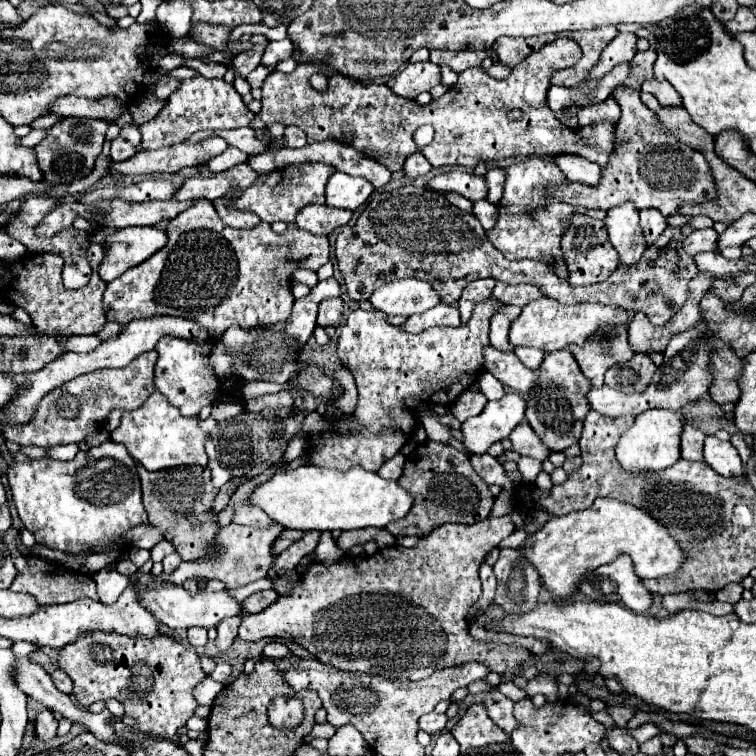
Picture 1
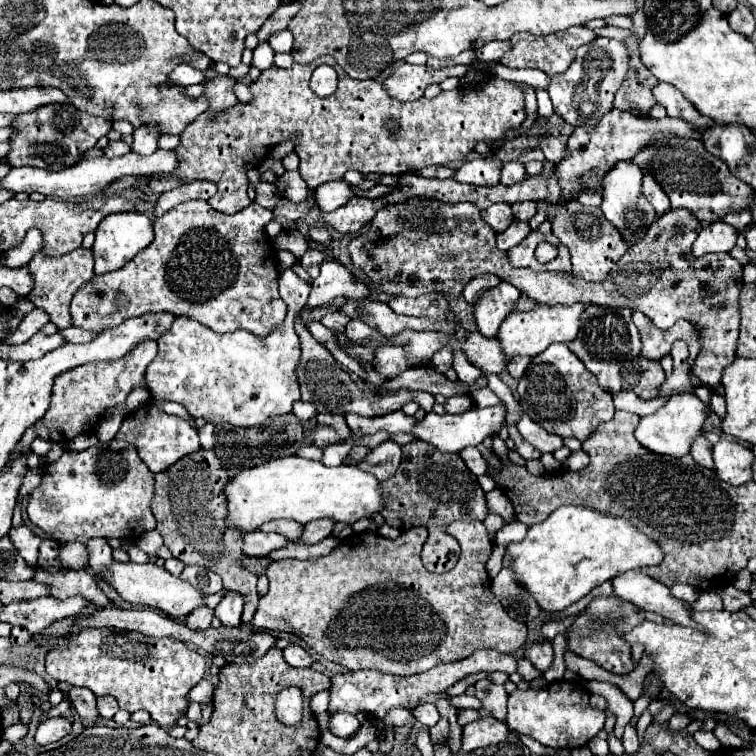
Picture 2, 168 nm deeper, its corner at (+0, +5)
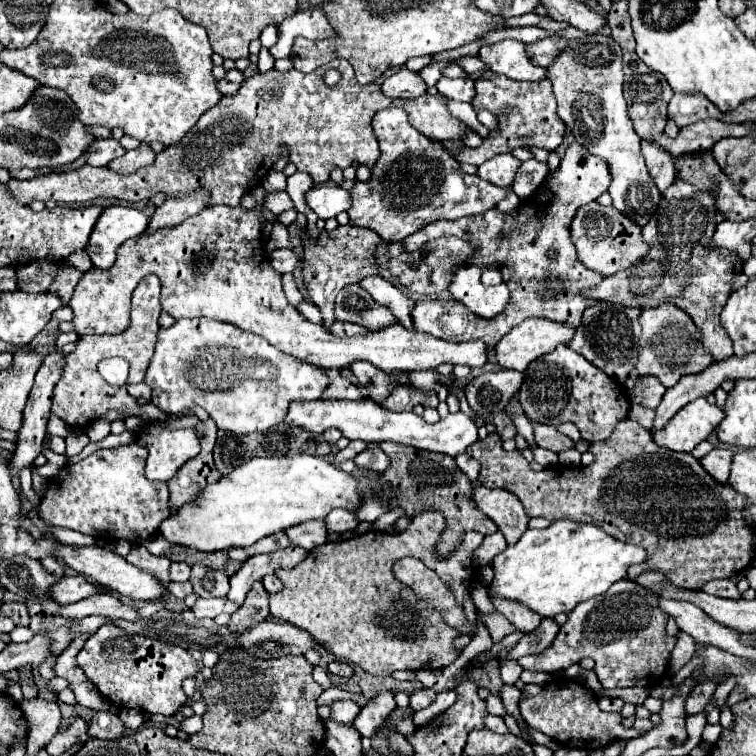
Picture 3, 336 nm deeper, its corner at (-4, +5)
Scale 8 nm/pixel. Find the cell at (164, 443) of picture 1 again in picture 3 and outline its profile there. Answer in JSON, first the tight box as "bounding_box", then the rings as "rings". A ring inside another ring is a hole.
{"bounding_box":[136,423,200,481],"rings":[[[146,423],[136,439],[150,451],[146,461],[146,477],[150,481],[172,479],[172,475],[176,475],[176,471],[200,451],[200,441],[190,427],[170,431],[160,423]]]}

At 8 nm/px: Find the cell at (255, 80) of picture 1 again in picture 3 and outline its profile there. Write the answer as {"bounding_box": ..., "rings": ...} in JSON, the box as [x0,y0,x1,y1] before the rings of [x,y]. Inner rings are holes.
{"bounding_box":[260,25,278,49],"rings":[[[268,25],[264,31],[262,31],[262,35],[260,35],[260,41],[262,41],[262,45],[266,47],[266,49],[270,49],[276,41],[278,41],[278,27],[276,25]]]}

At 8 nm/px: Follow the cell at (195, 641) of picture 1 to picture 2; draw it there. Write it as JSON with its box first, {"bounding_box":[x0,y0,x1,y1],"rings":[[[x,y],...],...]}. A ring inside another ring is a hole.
{"bounding_box":[186,607,214,631],"rings":[[[198,607],[196,611],[192,611],[186,617],[186,625],[192,631],[204,631],[204,629],[210,627],[212,617],[214,617],[214,609],[210,609],[210,607]]]}

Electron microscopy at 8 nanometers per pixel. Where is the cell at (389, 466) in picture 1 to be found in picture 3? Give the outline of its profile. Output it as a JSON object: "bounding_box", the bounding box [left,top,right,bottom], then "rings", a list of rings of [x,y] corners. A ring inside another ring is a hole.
{"bounding_box":[354,447,390,473],"rings":[[[370,447],[370,449],[362,451],[362,453],[354,459],[354,463],[356,463],[358,467],[366,467],[366,469],[372,469],[372,471],[382,473],[382,471],[386,471],[390,459],[388,459],[388,455],[386,455],[380,447]]]}

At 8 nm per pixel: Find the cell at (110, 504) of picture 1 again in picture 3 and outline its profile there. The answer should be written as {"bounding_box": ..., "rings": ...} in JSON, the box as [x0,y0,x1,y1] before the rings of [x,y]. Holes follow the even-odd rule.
{"bounding_box":[40,441,168,545],"rings":[[[138,441],[128,445],[120,445],[114,449],[98,449],[90,457],[82,459],[76,465],[66,465],[56,477],[50,479],[48,491],[40,501],[40,519],[58,527],[66,527],[72,531],[80,531],[84,535],[92,535],[94,539],[114,541],[116,537],[126,537],[134,545],[140,545],[144,539],[154,535],[160,523],[168,517],[168,485],[162,481],[150,481],[144,475],[148,451]]]}

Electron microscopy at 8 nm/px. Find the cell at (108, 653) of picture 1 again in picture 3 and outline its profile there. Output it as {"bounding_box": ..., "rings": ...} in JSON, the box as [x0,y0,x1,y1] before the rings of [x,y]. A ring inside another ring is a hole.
{"bounding_box":[78,623,196,715],"rings":[[[106,623],[102,625],[78,653],[78,667],[84,671],[88,681],[114,705],[130,707],[136,711],[174,715],[186,703],[182,681],[192,677],[196,661],[188,651],[176,645],[168,645],[142,635],[128,635],[124,629]]]}

